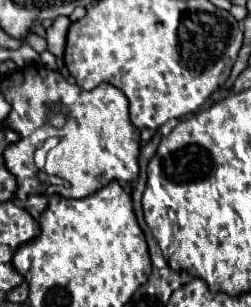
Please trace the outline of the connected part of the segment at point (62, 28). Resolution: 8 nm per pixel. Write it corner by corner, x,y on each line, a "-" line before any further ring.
58,16
58,18
54,20
54,24
46,30
48,50
50,50
56,58
62,58
62,54
64,54
68,26
70,26
70,18
66,18
66,16

